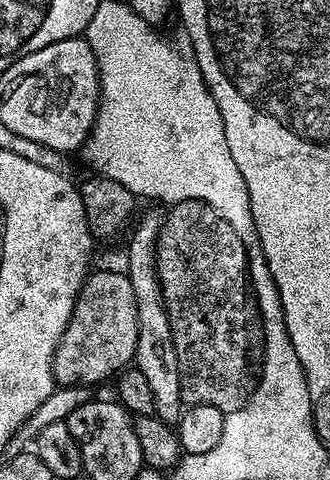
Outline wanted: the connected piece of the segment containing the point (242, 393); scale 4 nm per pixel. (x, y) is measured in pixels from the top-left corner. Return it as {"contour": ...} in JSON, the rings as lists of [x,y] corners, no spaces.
{"contour":[[[183,201],[172,204],[164,212],[161,221],[161,232],[157,238],[157,276],[161,282],[161,296],[169,308],[171,321],[171,337],[175,341],[175,353],[179,357],[179,381],[181,382],[181,401],[185,405],[215,405],[215,409],[223,412],[234,411],[242,407],[255,393],[257,383],[261,380],[261,366],[265,364],[265,334],[261,328],[261,314],[257,311],[257,300],[251,294],[251,284],[247,270],[247,256],[243,241],[235,237],[235,229],[215,213],[203,201]]]}

